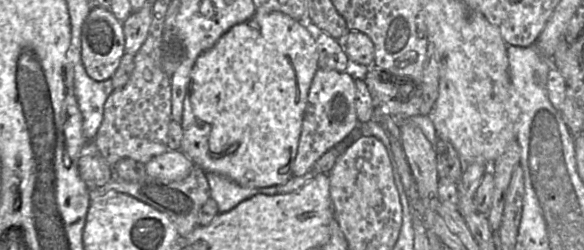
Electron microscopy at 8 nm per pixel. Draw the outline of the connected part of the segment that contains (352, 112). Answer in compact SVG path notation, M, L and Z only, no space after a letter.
M353 64L343 72L317 69L308 93L308 102L297 154L292 167L292 176L304 176L324 153L347 140L359 126L355 106L356 86L354 73L355 67Z

